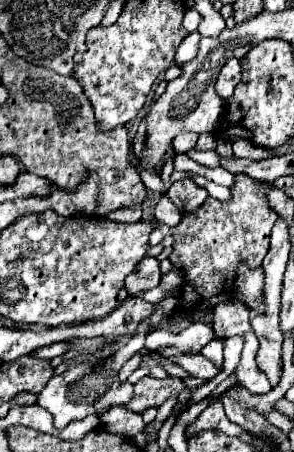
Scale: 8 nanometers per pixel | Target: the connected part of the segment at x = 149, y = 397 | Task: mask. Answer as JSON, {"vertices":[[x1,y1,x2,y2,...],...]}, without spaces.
{"vertices":[[146,376,134,384,134,398,128,404,128,410,144,412,146,408,152,408,152,406,158,408,168,398,178,396,184,388,186,388,186,382,182,378,168,376,164,380,158,380,158,378]]}

